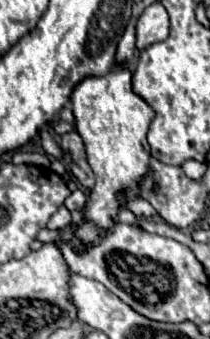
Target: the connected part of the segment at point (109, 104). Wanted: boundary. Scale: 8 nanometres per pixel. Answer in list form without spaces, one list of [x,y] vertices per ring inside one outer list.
[[[113,66],[101,78],[85,78],[81,84],[77,84],[71,94],[71,104],[73,104],[73,114],[75,114],[75,128],[85,142],[87,160],[95,172],[95,186],[81,210],[81,214],[83,214],[81,222],[95,224],[99,230],[107,232],[115,224],[113,218],[125,208],[123,204],[127,202],[127,198],[137,198],[139,182],[151,174],[151,164],[149,164],[151,154],[149,154],[149,144],[147,144],[147,130],[149,130],[149,124],[151,124],[155,112],[143,98],[139,98],[131,90],[131,70],[117,68],[117,66]]]

